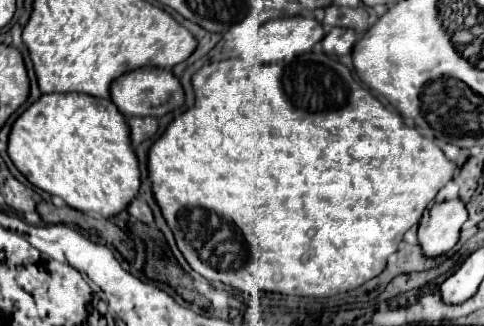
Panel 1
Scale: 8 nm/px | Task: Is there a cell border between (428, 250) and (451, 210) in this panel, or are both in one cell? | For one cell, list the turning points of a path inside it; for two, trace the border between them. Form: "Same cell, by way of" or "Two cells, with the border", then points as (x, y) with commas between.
Same cell, by way of (439, 228)

